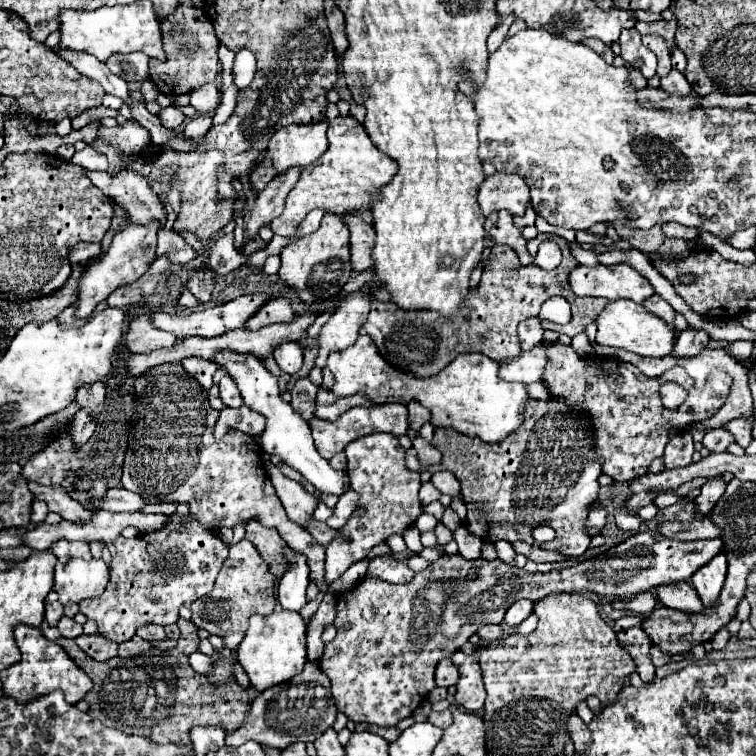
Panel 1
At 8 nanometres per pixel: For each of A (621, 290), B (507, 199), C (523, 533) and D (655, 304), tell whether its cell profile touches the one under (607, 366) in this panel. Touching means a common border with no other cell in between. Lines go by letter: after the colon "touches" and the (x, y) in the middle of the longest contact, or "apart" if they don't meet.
A: apart
B: apart
C: touches (594, 433)
D: apart

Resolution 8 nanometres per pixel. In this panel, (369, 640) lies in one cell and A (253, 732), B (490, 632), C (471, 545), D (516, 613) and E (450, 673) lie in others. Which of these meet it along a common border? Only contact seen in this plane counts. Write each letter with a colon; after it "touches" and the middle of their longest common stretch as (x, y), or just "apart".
A: touches (330, 686)
B: touches (487, 624)
C: touches (467, 558)
D: touches (514, 602)
E: touches (435, 669)

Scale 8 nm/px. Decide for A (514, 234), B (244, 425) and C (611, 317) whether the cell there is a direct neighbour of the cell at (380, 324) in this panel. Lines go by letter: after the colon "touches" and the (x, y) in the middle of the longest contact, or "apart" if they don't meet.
A: touches (514, 253)
B: apart
C: touches (600, 310)

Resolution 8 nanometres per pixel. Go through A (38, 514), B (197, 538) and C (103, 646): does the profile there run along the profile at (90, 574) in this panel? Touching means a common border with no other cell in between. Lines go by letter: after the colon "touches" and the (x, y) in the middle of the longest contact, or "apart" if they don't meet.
A: apart
B: touches (103, 591)
C: apart

